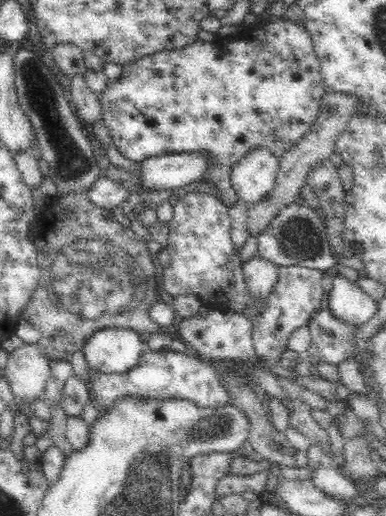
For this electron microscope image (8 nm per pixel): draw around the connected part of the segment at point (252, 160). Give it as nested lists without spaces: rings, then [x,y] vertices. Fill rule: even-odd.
[[[250,148],[232,167],[233,187],[240,199],[250,203],[263,200],[276,185],[279,173],[279,157],[270,148]]]

